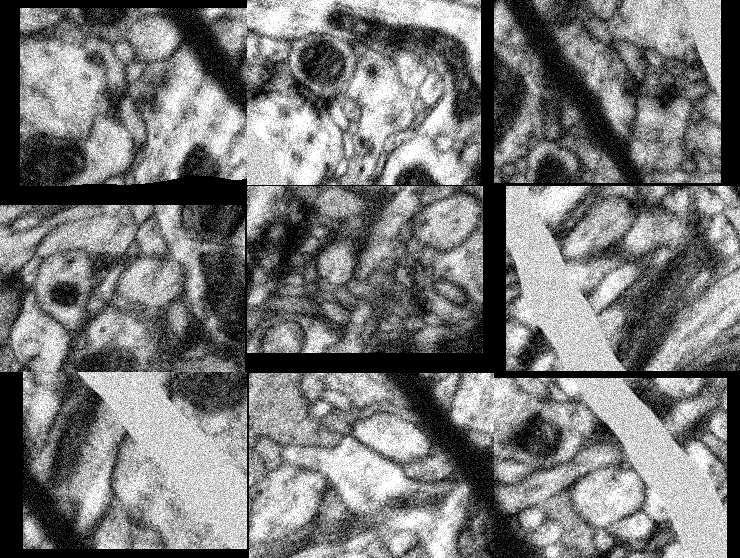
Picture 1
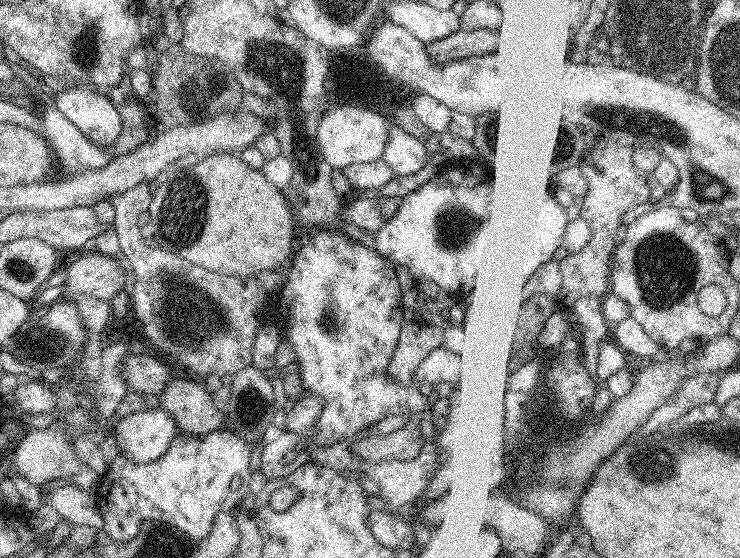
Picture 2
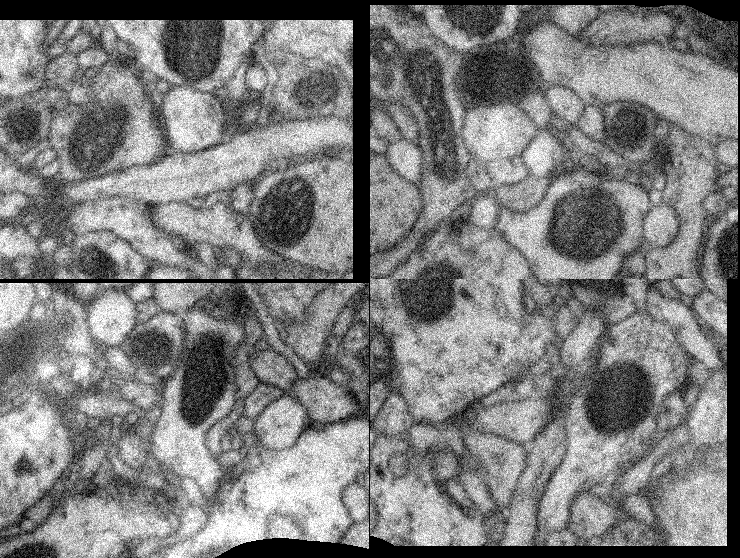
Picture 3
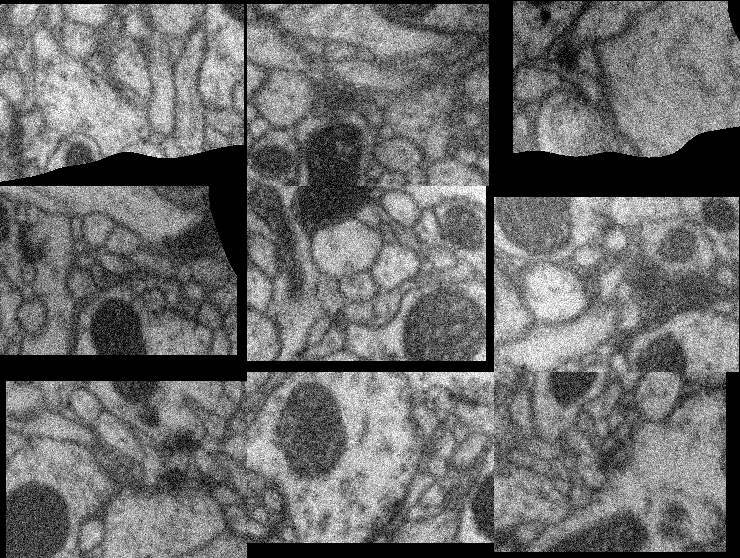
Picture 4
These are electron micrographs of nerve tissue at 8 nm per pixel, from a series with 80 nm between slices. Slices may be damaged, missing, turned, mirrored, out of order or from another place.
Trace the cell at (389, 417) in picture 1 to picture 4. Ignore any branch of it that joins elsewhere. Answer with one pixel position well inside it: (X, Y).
(554, 292)

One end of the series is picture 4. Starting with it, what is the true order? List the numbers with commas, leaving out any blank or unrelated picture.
4, 3, 2, 1

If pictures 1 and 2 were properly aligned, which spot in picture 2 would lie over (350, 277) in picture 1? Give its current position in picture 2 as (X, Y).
(44, 481)

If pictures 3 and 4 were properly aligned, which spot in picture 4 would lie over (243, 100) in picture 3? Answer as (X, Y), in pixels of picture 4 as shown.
(602, 265)

